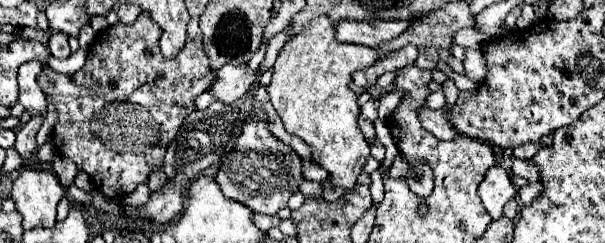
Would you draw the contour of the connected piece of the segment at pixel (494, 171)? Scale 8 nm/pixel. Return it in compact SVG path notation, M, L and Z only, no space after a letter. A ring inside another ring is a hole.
M496 164L488 170L486 178L480 182L478 194L492 220L498 220L502 216L502 206L516 196L516 188L512 186L510 174Z

